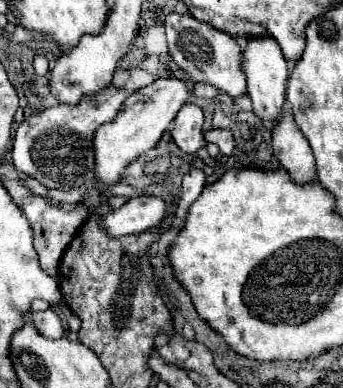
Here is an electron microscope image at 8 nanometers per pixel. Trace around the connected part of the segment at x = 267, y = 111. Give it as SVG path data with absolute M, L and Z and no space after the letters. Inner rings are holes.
M258 36L258 38L246 38L244 40L244 50L242 50L242 70L246 76L248 84L248 94L252 98L254 112L262 120L276 120L282 112L282 104L286 100L286 80L288 80L288 70L286 70L286 58L278 46L278 42L272 36Z

